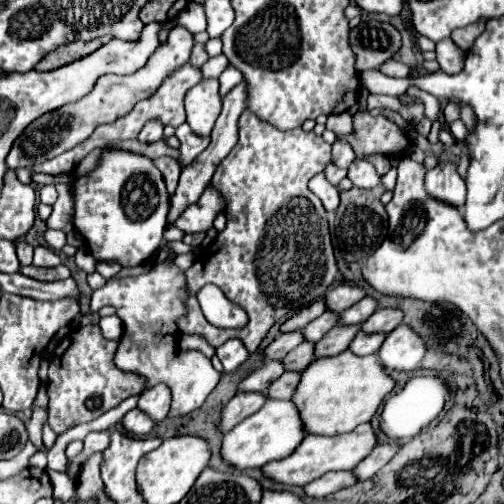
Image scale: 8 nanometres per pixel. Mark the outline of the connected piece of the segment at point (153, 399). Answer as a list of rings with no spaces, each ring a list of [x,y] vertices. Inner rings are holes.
[[[160,383],[160,385],[148,389],[146,393],[140,395],[138,409],[144,411],[144,413],[148,413],[148,417],[152,421],[160,423],[168,415],[168,411],[170,411],[170,399],[172,399],[170,389]]]

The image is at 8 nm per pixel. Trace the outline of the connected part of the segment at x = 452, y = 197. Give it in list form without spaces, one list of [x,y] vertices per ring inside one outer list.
[[[442,161],[436,169],[430,169],[426,173],[426,181],[424,181],[426,193],[456,207],[456,209],[464,209],[464,201],[466,201],[466,183],[464,179],[458,175],[456,165]]]

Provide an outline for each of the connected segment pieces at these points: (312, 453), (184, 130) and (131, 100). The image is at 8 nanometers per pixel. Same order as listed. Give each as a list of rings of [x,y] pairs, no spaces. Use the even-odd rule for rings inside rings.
[[[370,423],[358,425],[354,431],[350,433],[342,433],[342,435],[334,435],[334,437],[324,437],[324,435],[306,435],[304,441],[294,449],[292,455],[280,459],[280,461],[272,461],[268,465],[262,467],[262,473],[276,481],[276,483],[284,483],[284,485],[306,485],[308,481],[314,481],[318,477],[322,477],[328,471],[350,471],[352,467],[356,467],[376,445],[376,435],[372,431]]]
[[[186,123],[176,127],[174,135],[180,139],[180,159],[178,161],[182,163],[182,167],[192,163],[206,149],[206,145],[210,143],[210,137],[196,135]]]
[[[176,25],[170,35],[166,45],[158,47],[154,51],[154,55],[148,59],[148,63],[132,73],[132,75],[104,75],[96,81],[94,89],[82,97],[76,103],[68,103],[52,113],[46,113],[44,117],[38,117],[36,121],[32,121],[32,125],[28,125],[28,129],[24,129],[24,133],[20,133],[20,137],[14,141],[8,157],[6,157],[6,165],[8,169],[18,169],[18,167],[32,167],[40,161],[52,159],[68,149],[72,149],[74,145],[78,145],[80,141],[88,139],[88,135],[102,123],[112,123],[118,117],[124,117],[138,101],[148,99],[164,81],[164,77],[168,77],[174,69],[178,69],[180,65],[184,65],[190,59],[190,51],[194,45],[194,37],[192,33],[188,33],[188,29],[184,29],[182,25]]]

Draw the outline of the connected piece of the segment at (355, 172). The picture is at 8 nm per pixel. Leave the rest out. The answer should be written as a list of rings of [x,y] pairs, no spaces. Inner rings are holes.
[[[360,157],[356,161],[352,161],[352,165],[348,167],[348,177],[352,179],[352,183],[356,187],[362,187],[362,189],[372,189],[372,187],[380,185],[380,175],[376,173],[374,165]]]

